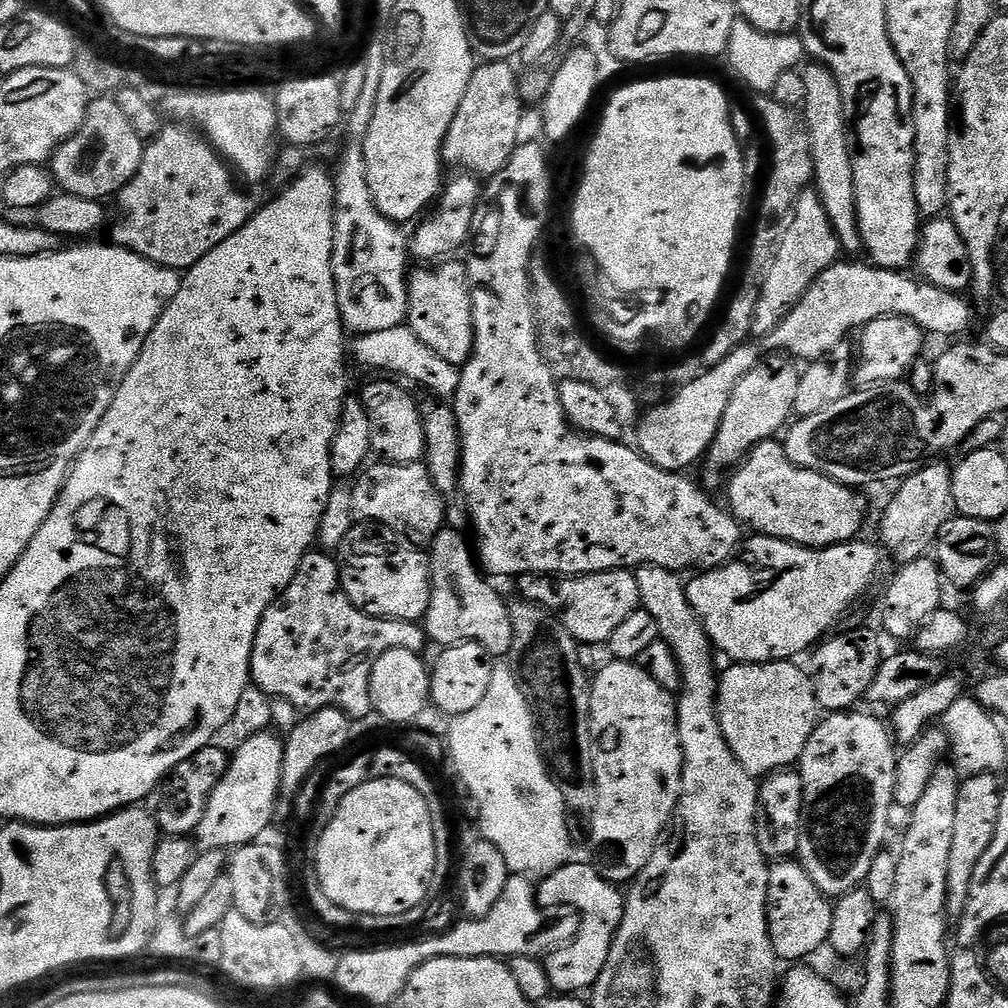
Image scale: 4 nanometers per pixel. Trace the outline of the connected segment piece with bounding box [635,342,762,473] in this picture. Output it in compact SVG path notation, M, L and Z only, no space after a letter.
M745 342L736 346L731 354L723 358L717 365L707 368L696 380L680 386L680 389L663 402L657 403L653 412L640 424L640 433L637 434L635 443L638 445L640 455L645 456L654 466L658 466L667 472L683 473L684 468L691 466L695 460L705 459L708 447L714 442L718 434L718 426L722 426L722 418L726 414L726 402L730 402L730 394L734 394L734 386L754 370L754 366L760 363L762 353L756 342Z

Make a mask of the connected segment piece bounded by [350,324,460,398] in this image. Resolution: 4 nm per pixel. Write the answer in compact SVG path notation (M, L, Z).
M406 324L394 327L386 331L378 331L373 334L364 334L362 336L356 336L354 344L350 346L350 352L352 352L357 362L372 370L382 370L384 374L395 376L394 374L401 374L402 377L417 382L418 385L432 390L432 394L438 398L450 398L455 395L458 382L460 381L459 369L448 362L445 359L439 358L416 334L414 334L412 328L409 328Z

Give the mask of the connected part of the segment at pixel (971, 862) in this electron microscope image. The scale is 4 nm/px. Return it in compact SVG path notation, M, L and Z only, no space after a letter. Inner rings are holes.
M988 772L977 776L965 775L960 781L958 806L954 813L954 843L950 845L950 866L946 878L949 917L963 916L970 898L974 870L978 870L978 862L982 862L990 842L994 842L994 834L998 830L998 818L1002 810L1002 798L1006 795L1005 789L1000 789L999 778L997 773Z

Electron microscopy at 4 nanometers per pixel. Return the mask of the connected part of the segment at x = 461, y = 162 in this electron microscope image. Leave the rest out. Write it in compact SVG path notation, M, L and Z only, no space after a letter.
M484 62L474 70L470 86L450 130L444 139L442 160L445 165L453 164L456 170L463 170L477 178L499 177L508 165L508 159L521 143L520 127L524 124L526 105L520 97L518 72L508 62Z

